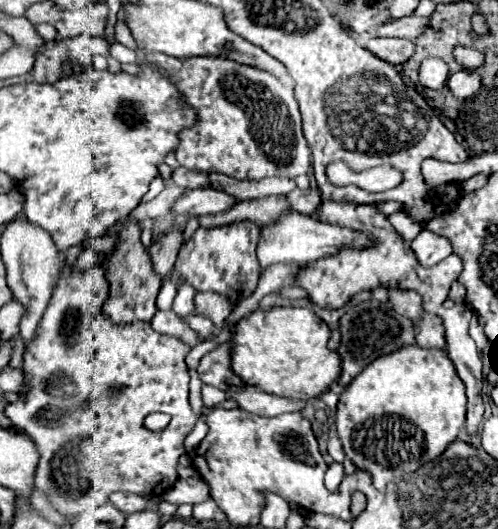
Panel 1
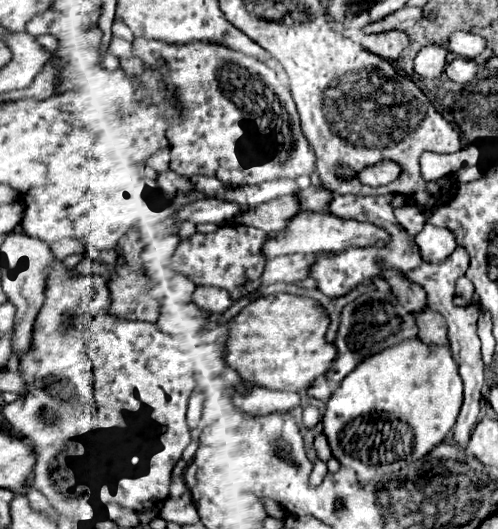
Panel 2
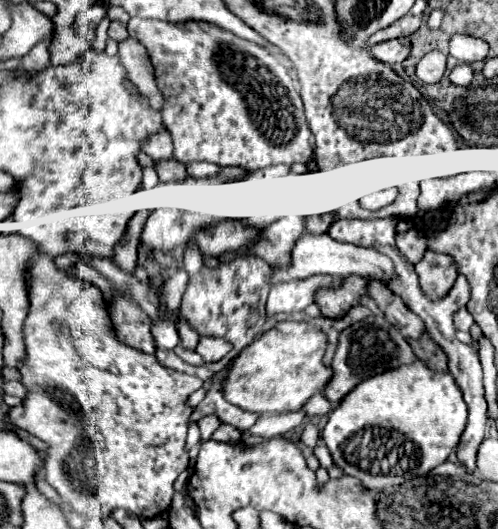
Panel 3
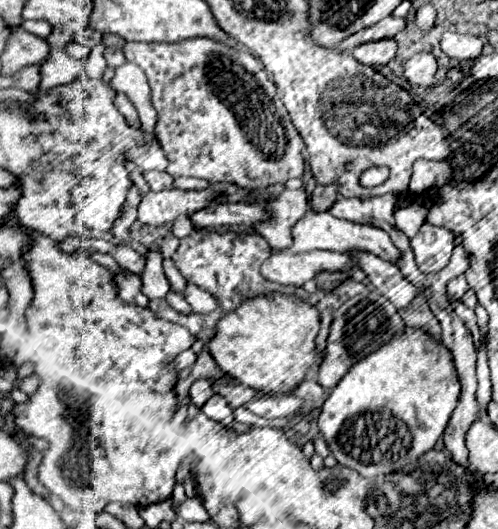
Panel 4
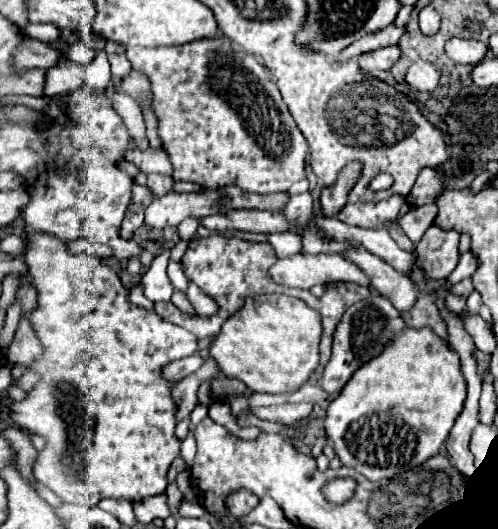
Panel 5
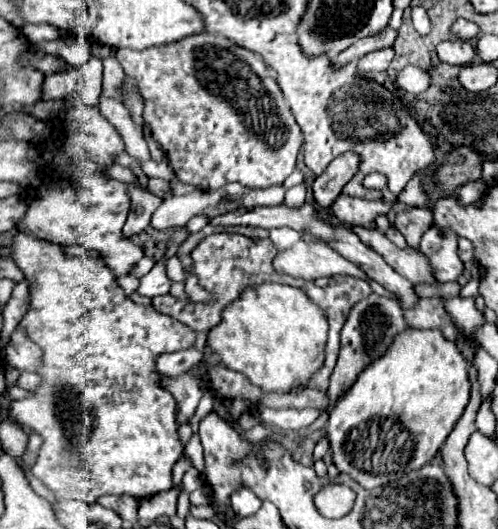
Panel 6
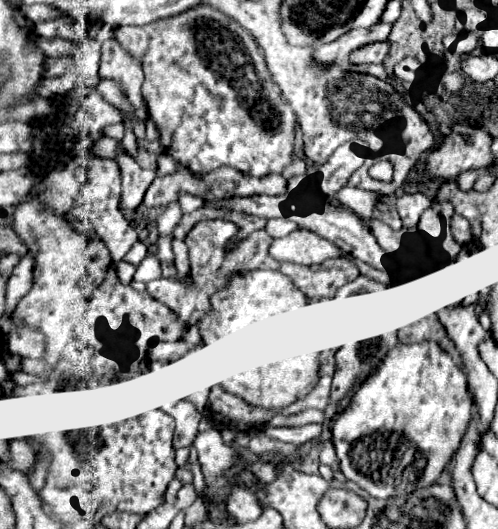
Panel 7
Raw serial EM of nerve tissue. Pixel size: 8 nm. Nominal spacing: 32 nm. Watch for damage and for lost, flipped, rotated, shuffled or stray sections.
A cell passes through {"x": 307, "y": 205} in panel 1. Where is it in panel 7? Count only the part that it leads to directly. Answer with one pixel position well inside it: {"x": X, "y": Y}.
{"x": 333, "y": 177}

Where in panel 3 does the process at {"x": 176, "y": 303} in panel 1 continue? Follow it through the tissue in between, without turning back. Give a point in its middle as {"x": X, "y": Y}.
{"x": 189, "y": 336}

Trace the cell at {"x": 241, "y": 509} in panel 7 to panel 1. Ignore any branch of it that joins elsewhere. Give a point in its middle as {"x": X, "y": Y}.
{"x": 273, "y": 519}

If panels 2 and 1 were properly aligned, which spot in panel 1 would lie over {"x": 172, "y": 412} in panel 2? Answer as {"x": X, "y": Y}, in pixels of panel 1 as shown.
{"x": 174, "y": 404}

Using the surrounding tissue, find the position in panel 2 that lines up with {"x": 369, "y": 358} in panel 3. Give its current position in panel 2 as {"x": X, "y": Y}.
{"x": 368, "y": 334}

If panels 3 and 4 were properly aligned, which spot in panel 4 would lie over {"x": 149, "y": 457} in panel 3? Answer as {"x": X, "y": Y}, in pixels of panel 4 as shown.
{"x": 150, "y": 441}

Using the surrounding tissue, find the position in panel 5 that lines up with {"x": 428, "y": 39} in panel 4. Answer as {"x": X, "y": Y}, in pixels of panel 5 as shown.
{"x": 434, "y": 44}

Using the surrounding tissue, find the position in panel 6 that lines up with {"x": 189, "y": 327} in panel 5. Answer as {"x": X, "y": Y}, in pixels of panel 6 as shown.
{"x": 189, "y": 319}

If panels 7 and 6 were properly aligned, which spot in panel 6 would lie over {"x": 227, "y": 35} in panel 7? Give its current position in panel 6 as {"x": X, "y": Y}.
{"x": 228, "y": 56}

